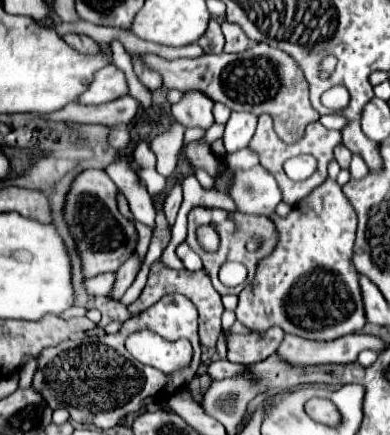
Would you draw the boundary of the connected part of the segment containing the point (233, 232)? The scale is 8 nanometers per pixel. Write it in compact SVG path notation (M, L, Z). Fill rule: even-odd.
M194 207L194 209L188 213L188 237L186 237L186 241L188 241L190 247L202 257L204 269L206 269L206 273L210 275L210 281L212 281L214 289L216 289L218 293L222 293L222 295L228 295L228 293L238 295L246 285L252 283L254 271L256 271L256 263L262 259L260 253L248 253L246 247L244 247L246 241L252 239L252 237L258 237L258 239L260 239L258 249L262 251L262 257L270 255L278 243L278 234L276 229L274 229L274 225L272 225L272 221L270 221L270 219L264 219L262 215L240 215L240 213L230 213L230 211L224 211L224 209L214 209L214 207ZM198 225L212 225L212 227L216 227L216 231L220 233L220 249L218 249L216 253L204 253L204 251L198 247L198 241L196 241L196 227L198 227ZM226 261L240 261L240 263L244 263L244 265L248 267L248 277L246 277L246 281L244 281L242 285L238 285L238 287L224 287L224 285L218 281L218 269L220 269L220 265L226 263Z

